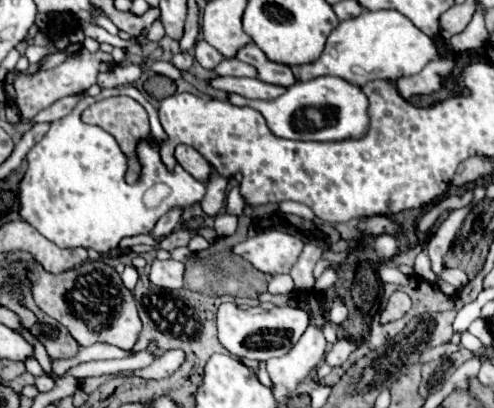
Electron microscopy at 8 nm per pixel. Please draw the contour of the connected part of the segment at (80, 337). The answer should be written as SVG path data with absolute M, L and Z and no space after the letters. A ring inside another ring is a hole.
M98 259L54 275L44 271L38 263L30 263L28 277L32 281L32 293L36 305L46 315L60 321L70 331L70 335L78 341L80 347L88 347L94 343L108 343L132 351L142 331L142 319L138 315L138 307L136 307L138 303L134 291L124 287L122 277L114 267ZM88 317L98 317L98 329L88 327L84 323L84 319Z

